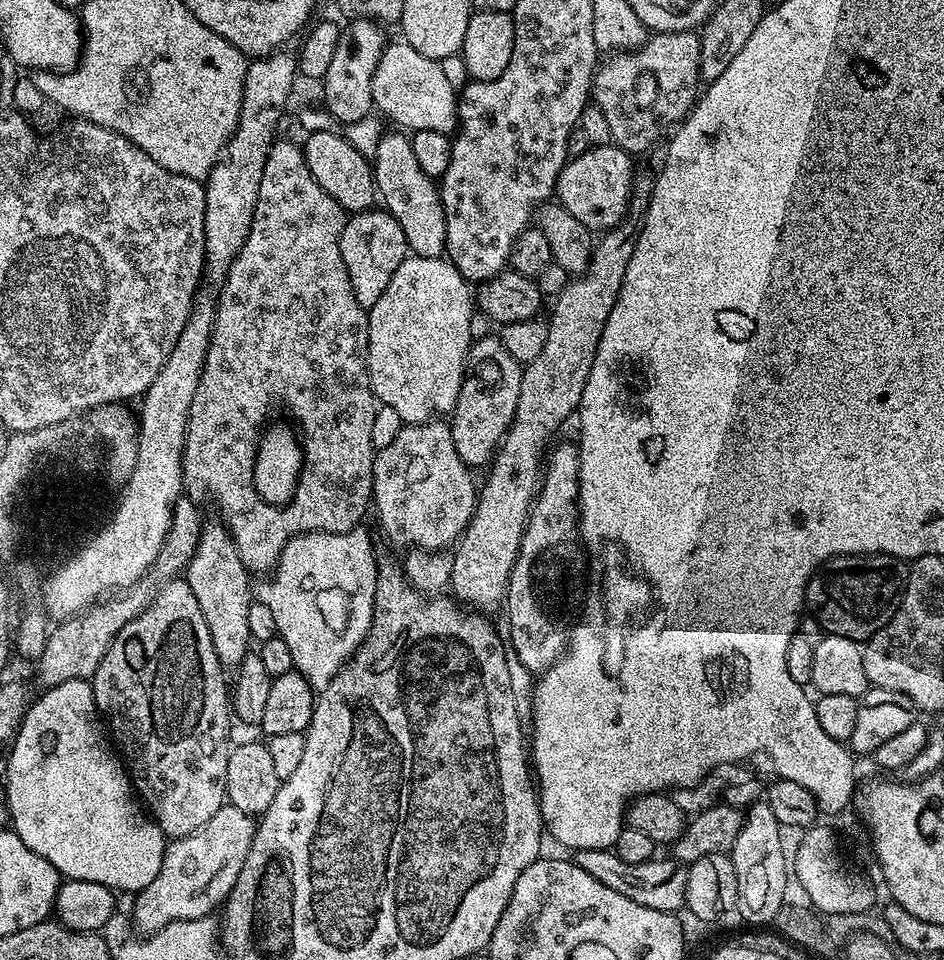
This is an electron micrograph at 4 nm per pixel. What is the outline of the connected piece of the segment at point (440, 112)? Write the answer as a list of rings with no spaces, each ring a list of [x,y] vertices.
[[[407,42],[399,43],[389,43],[385,47],[382,58],[374,70],[374,78],[372,79],[373,105],[377,109],[381,108],[385,112],[383,115],[389,121],[392,119],[396,123],[393,125],[399,126],[401,129],[412,132],[438,130],[449,134],[455,133],[458,128],[458,92],[453,88],[450,78],[444,72],[443,63],[439,60],[426,58],[426,54],[418,54],[418,50],[414,50],[414,46],[410,46]]]

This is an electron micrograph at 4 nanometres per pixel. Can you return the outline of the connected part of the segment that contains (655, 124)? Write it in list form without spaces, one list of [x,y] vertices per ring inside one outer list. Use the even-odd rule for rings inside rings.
[[[695,31],[657,32],[639,48],[617,51],[605,60],[596,69],[591,99],[606,114],[617,148],[629,154],[644,152],[664,128],[671,129],[692,111],[698,96],[696,84],[701,83],[700,37]]]

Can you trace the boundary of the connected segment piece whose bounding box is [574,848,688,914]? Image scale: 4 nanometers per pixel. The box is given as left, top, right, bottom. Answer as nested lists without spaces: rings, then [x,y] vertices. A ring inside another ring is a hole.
[[[581,848],[574,856],[576,865],[586,870],[590,878],[598,878],[602,886],[610,886],[610,890],[618,890],[618,894],[626,894],[626,898],[638,902],[638,906],[650,906],[650,910],[676,914],[679,913],[679,908],[685,907],[688,870],[675,858],[660,859],[653,858],[646,862],[631,864],[622,862],[622,858],[618,858],[615,851],[607,848]]]

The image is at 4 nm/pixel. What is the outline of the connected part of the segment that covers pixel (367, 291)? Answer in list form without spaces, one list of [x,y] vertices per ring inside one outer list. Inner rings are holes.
[[[373,206],[366,212],[353,212],[345,219],[340,253],[342,262],[346,262],[346,274],[350,274],[350,286],[354,286],[354,298],[358,298],[366,310],[382,298],[386,286],[390,286],[390,278],[394,278],[394,270],[398,270],[410,255],[402,226],[380,206]]]

